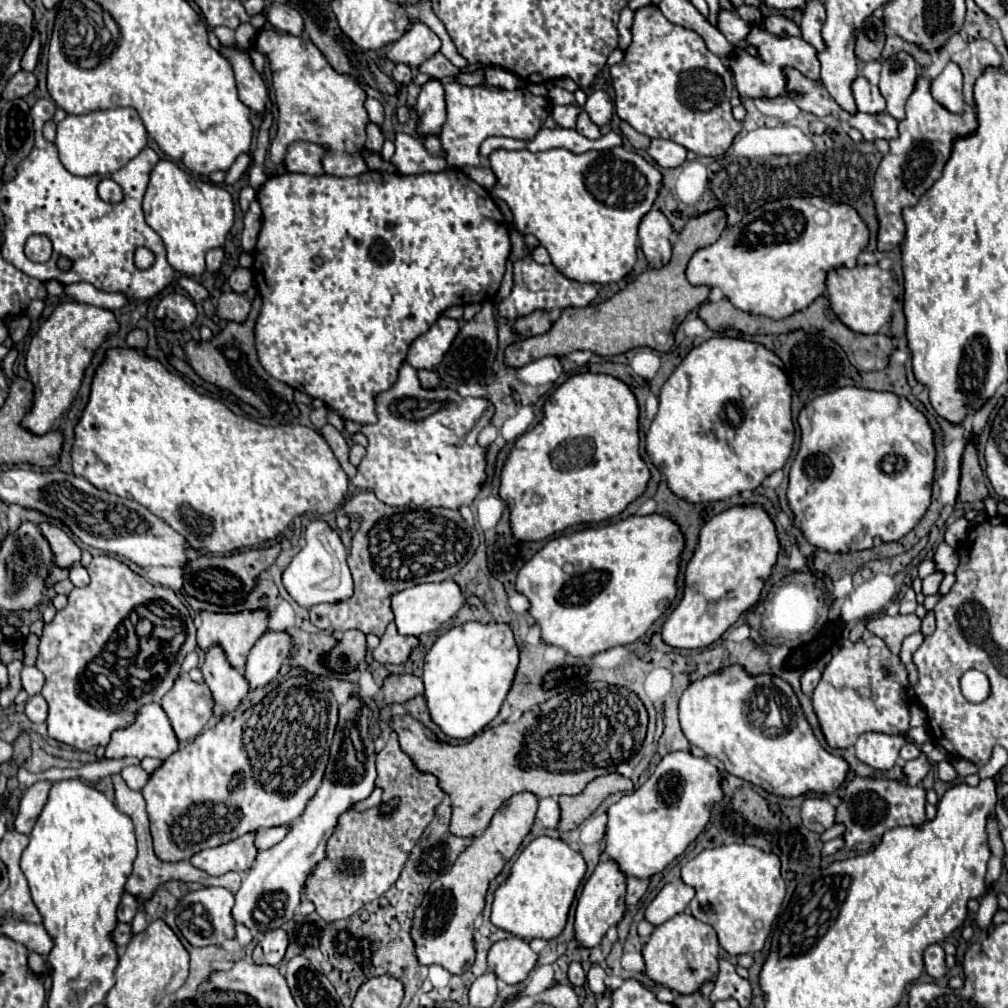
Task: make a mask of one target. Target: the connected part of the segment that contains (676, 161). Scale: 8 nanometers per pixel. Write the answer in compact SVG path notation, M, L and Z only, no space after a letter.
M652 140L648 154L662 166L662 168L676 168L686 162L686 148L672 142L672 140Z

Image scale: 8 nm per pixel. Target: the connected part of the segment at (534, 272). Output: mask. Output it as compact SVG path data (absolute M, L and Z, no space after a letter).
M522 258L514 262L514 288L510 296L498 304L498 314L508 320L518 320L534 310L554 310L558 306L558 298L560 298L560 308L588 306L596 298L596 294L598 294L596 284L582 284L570 280L562 272L558 272L552 264L542 266L536 264L532 258Z

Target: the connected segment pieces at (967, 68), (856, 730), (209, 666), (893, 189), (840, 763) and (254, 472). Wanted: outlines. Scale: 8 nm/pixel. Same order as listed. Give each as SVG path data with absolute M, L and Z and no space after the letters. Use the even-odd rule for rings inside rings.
M976 40L966 44L964 50L952 54L952 62L956 62L964 74L964 100L968 106L974 104L972 88L984 66L1002 66L1000 54L990 40Z
M878 636L860 640L854 648L840 648L824 668L822 680L812 694L812 702L830 748L850 748L864 732L906 734L910 730L906 666Z
M212 644L206 650L200 670L204 674L204 682L212 690L214 704L222 706L224 714L234 712L238 702L248 694L248 682L242 672L228 662L220 644Z
M920 74L906 102L906 118L898 122L900 136L890 140L890 152L882 158L874 174L874 206L880 220L878 250L890 250L904 240L904 220L902 210L914 206L918 198L942 176L942 168L950 158L952 140L958 134L970 134L974 130L974 110L964 110L962 114L952 114L942 104L938 104L930 94L930 78Z
M734 664L734 666L728 666L728 668L722 668L714 674L708 674L700 680L694 680L686 690L684 694L680 696L680 726L682 726L682 732L684 736L698 748L702 748L710 758L718 760L730 774L746 780L746 782L752 782L754 786L760 786L764 788L766 792L774 794L774 796L782 796L782 798L794 798L794 796L802 796L802 794L816 794L816 796L822 796L822 794L832 794L846 778L848 774L848 762L840 756L832 756L830 752L826 752L812 726L808 724L806 716L804 716L804 710L792 690L792 686L782 680L780 676L770 676L770 674L748 674L742 666ZM756 684L760 686L772 686L772 688L778 688L780 696L784 700L788 700L790 704L790 726L788 726L788 732L784 734L776 734L776 736L766 736L762 734L762 730L758 730L750 720L748 720L748 714L750 714L750 696L754 694L756 690Z
M108 348L104 354L104 360L94 372L88 404L82 412L80 422L74 428L74 446L72 446L72 468L76 476L86 478L90 484L94 484L98 490L106 490L112 494L118 494L122 498L130 498L142 506L146 506L150 512L164 518L176 532L186 536L190 546L194 550L208 550L208 552L232 552L238 548L252 548L260 546L268 540L276 540L286 526L296 518L306 514L308 510L314 514L328 514L340 506L344 500L344 494L348 490L348 476L342 470L338 458L334 456L332 448L324 440L320 432L308 426L300 424L284 424L284 426L262 426L258 422L252 422L248 418L236 416L230 408L226 408L222 402L198 394L190 384L184 382L182 376L170 374L156 358L150 358L148 354L142 354L136 348ZM198 514L202 518L208 518L212 522L198 522Z

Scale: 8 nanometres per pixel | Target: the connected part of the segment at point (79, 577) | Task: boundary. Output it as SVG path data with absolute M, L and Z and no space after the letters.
M74 564L70 568L70 580L74 586L86 586L86 582L90 582L90 576L82 564Z

